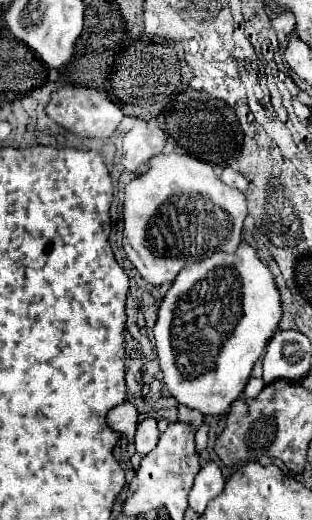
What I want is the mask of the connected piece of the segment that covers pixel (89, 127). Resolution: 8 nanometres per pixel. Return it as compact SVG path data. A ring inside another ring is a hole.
M61 86L51 94L51 102L47 104L47 114L69 132L83 136L83 138L111 138L117 124L123 118L123 112L99 90L95 88L81 88L81 86Z

